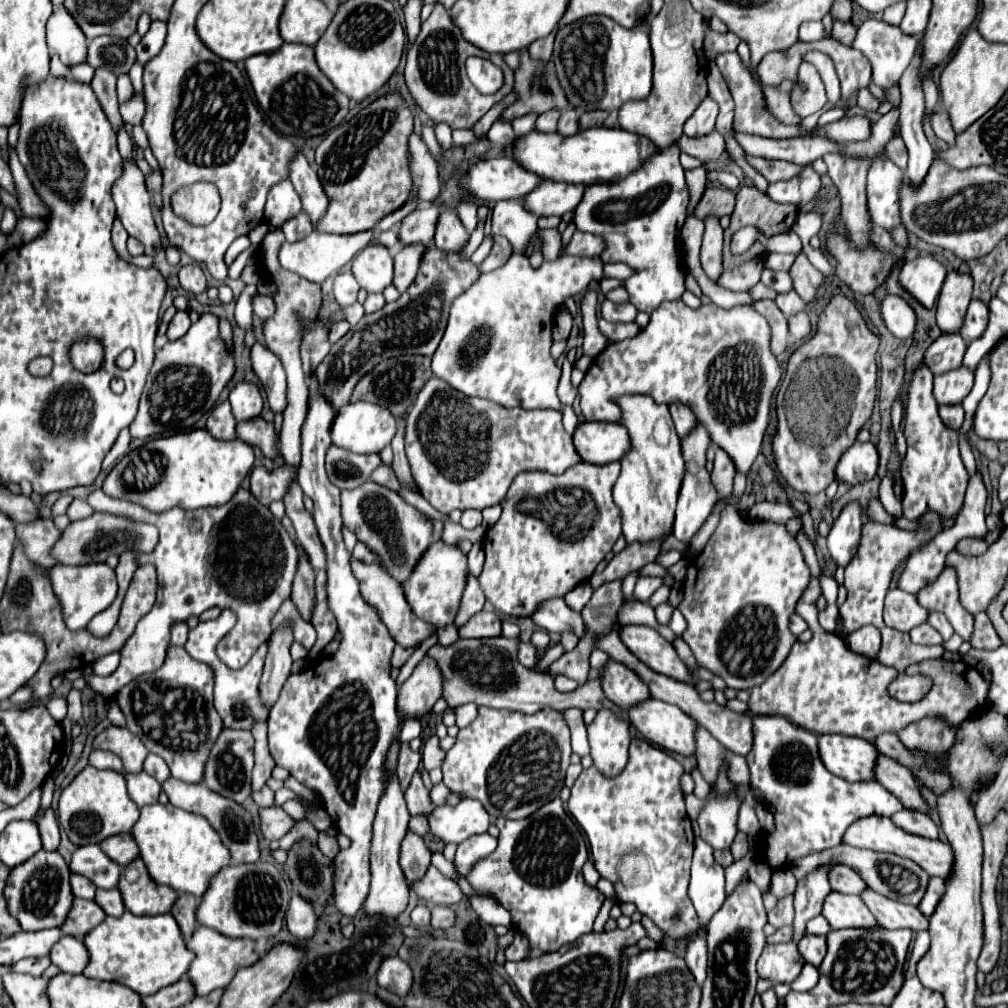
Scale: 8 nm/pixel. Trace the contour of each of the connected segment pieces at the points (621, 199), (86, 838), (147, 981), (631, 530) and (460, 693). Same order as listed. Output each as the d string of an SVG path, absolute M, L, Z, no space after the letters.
M671 145L671 147L667 147L667 149L657 149L657 153L653 153L653 159L645 161L645 163L641 165L641 169L629 173L625 179L621 179L621 181L617 181L617 183L595 183L595 185L585 187L583 199L581 199L581 203L579 203L577 209L575 209L575 227L581 229L581 231L593 233L593 235L599 235L599 237L605 239L607 247L605 247L601 259L603 259L603 261L625 261L625 263L633 269L633 275L627 279L625 289L629 291L631 303L633 303L639 311L645 311L645 313L653 313L663 301L677 301L677 299L681 299L681 295L685 293L685 277L687 277L687 273L685 273L685 269L683 269L685 263L683 263L683 257L681 257L681 247L679 247L679 243L677 243L677 231L679 231L679 221L681 221L681 227L683 227L683 221L685 221L685 217L687 217L689 191L687 191L687 185L685 185L685 169L683 169L681 163L679 163L679 153L681 153L681 151L679 151L677 145Z
M87 765L69 787L63 789L59 799L59 825L65 829L75 845L101 843L103 839L131 831L139 819L139 807L129 799L125 775L113 769L95 769Z
M125 911L121 917L105 917L97 929L83 937L83 943L89 951L89 967L85 967L83 973L85 977L121 983L143 997L181 979L193 961L193 953L185 947L183 935L169 913L135 917Z
M619 395L619 425L629 431L631 449L621 459L621 475L613 487L613 499L623 513L623 535L627 543L653 541L669 535L675 519L675 503L685 475L681 439L675 433L667 405L659 405L649 395Z
M491 637L491 639L459 639L451 647L433 645L427 655L435 657L441 673L443 673L443 697L451 709L457 709L465 703L477 703L479 707L493 707L493 709L509 709L509 711L521 711L521 713L533 713L545 707L565 711L569 707L585 709L611 709L621 719L627 719L627 715L617 709L615 705L609 705L609 699L603 695L601 689L601 675L593 681L583 683L573 693L559 693L553 685L553 679L545 673L537 673L531 669L525 669L517 661L517 645L519 639L507 639L507 637Z

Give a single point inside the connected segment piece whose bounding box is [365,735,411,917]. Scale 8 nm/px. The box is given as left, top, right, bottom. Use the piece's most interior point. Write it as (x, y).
(389, 894)

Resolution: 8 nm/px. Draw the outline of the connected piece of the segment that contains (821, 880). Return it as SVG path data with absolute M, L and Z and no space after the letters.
M835 863L821 865L799 881L797 891L793 895L793 903L795 903L795 921L793 921L795 937L793 937L793 941L799 941L805 935L805 923L821 913L825 895L829 895L829 891L831 891L829 871L833 869L833 865Z

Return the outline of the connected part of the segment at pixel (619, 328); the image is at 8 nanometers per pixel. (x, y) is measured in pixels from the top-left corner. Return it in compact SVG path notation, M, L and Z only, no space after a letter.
M599 319L599 331L611 341L623 341L623 339L631 339L633 335L637 335L637 331L641 331L641 327L635 321L631 321L631 323L609 323L605 319Z

